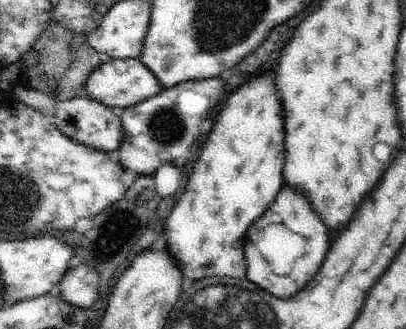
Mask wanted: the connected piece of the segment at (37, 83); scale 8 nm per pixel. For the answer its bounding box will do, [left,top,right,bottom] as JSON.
[21,16,74,98]

